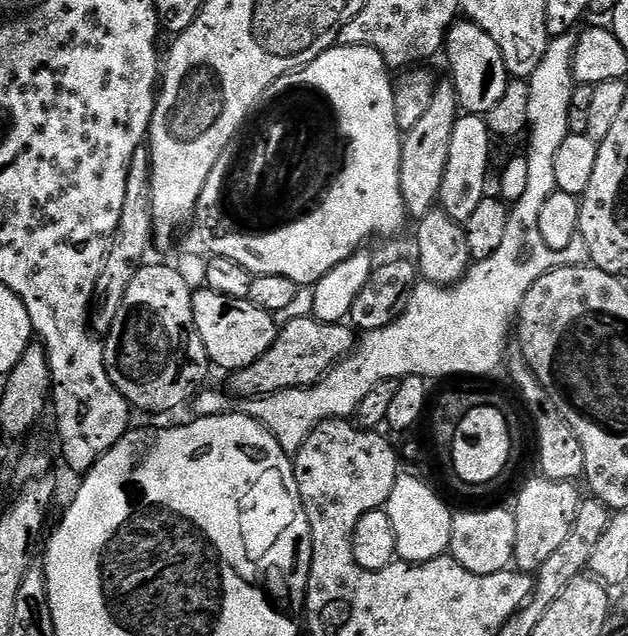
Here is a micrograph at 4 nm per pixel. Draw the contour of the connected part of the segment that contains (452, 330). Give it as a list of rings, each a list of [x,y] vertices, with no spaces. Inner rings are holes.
[[[570,34],[567,36],[555,36],[550,39],[549,45],[547,46],[547,54],[543,54],[543,62],[539,62],[539,66],[535,66],[535,70],[527,77],[530,88],[530,112],[529,112],[529,124],[527,129],[527,139],[529,138],[529,149],[524,153],[527,158],[527,191],[523,193],[523,198],[519,198],[510,207],[509,217],[507,218],[507,231],[503,237],[503,246],[499,246],[499,250],[495,250],[495,254],[491,254],[491,258],[486,260],[478,260],[470,263],[469,271],[465,273],[465,276],[458,284],[452,286],[442,286],[440,284],[431,284],[428,282],[418,283],[417,288],[411,294],[411,302],[407,302],[407,310],[403,310],[403,314],[399,314],[399,318],[395,318],[395,322],[391,322],[391,326],[383,326],[383,330],[371,330],[370,332],[364,333],[356,341],[355,347],[352,352],[349,353],[345,359],[340,360],[328,374],[324,376],[317,384],[313,384],[309,388],[292,388],[291,390],[283,390],[282,392],[276,392],[270,396],[259,396],[256,400],[247,400],[243,404],[244,415],[250,416],[253,420],[258,422],[267,429],[272,436],[275,438],[275,442],[279,442],[279,446],[283,446],[283,450],[290,454],[296,454],[297,451],[303,446],[303,442],[311,434],[311,430],[315,430],[315,426],[319,426],[325,420],[339,420],[342,418],[349,418],[354,415],[359,406],[359,402],[363,402],[363,398],[367,398],[367,393],[370,390],[375,390],[375,386],[379,386],[379,382],[384,380],[395,380],[403,381],[408,376],[423,376],[426,381],[434,382],[440,376],[489,376],[497,367],[502,364],[506,359],[505,356],[505,339],[510,339],[511,329],[515,324],[515,317],[520,309],[523,298],[527,294],[527,290],[537,281],[538,276],[543,272],[549,271],[551,268],[570,268],[575,265],[583,265],[590,261],[589,251],[587,250],[587,244],[584,242],[580,234],[572,239],[570,245],[566,249],[561,251],[551,250],[547,246],[547,242],[543,242],[543,234],[539,234],[539,210],[543,207],[544,203],[547,202],[551,194],[558,191],[557,186],[557,175],[555,174],[555,154],[559,154],[559,146],[563,146],[563,142],[569,135],[569,127],[567,126],[567,114],[571,114],[571,94],[575,87],[575,81],[573,79],[573,55],[575,54],[575,46],[577,45],[577,36]]]

